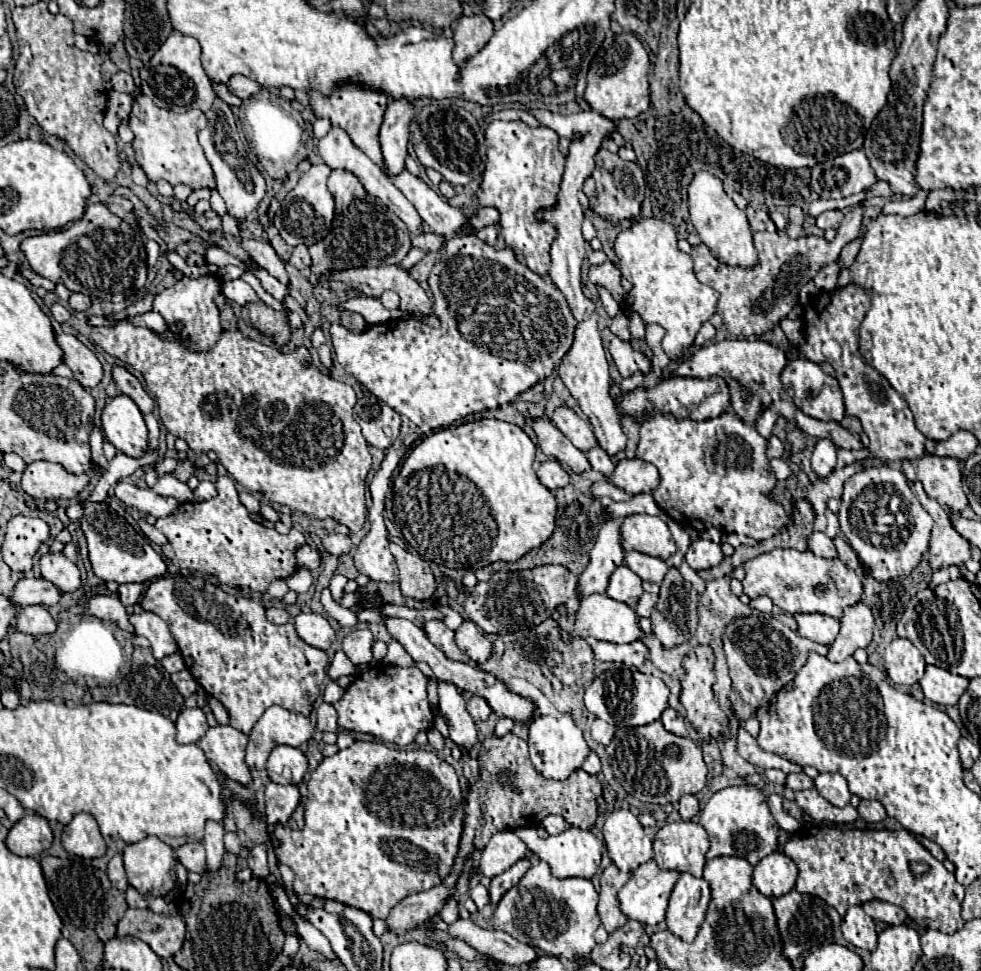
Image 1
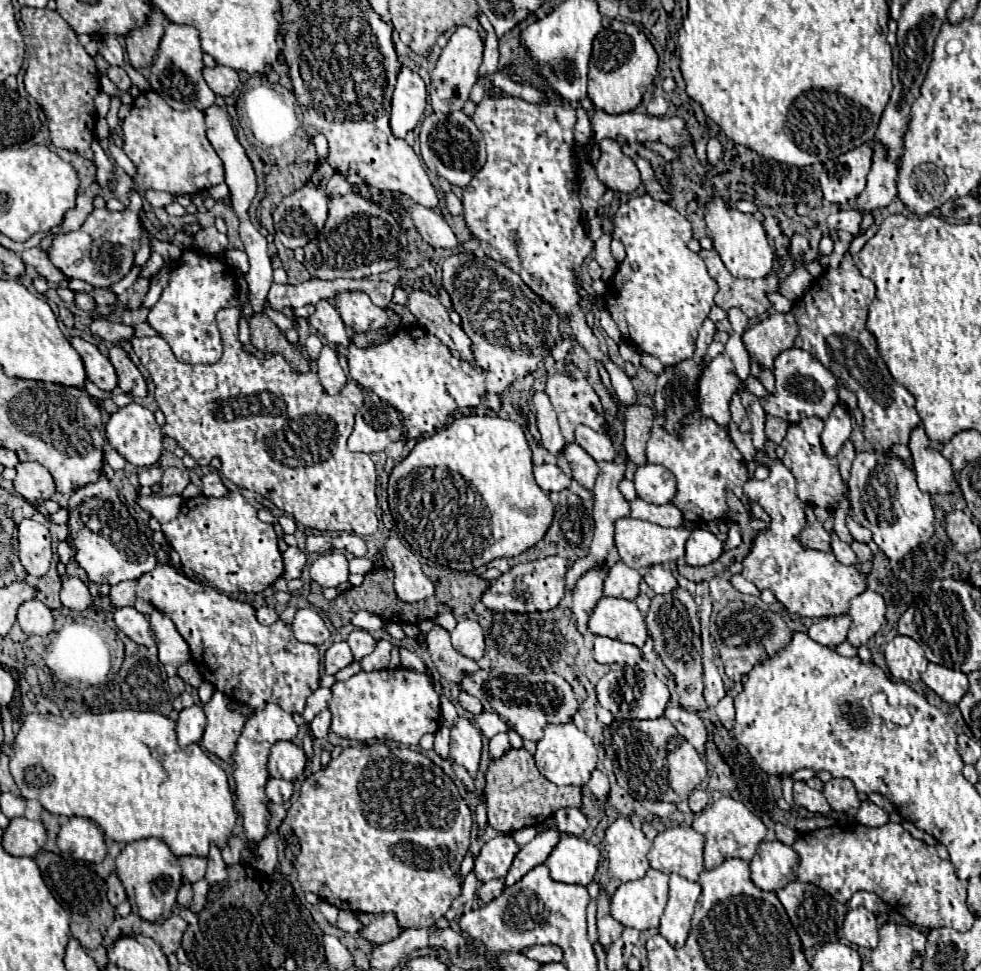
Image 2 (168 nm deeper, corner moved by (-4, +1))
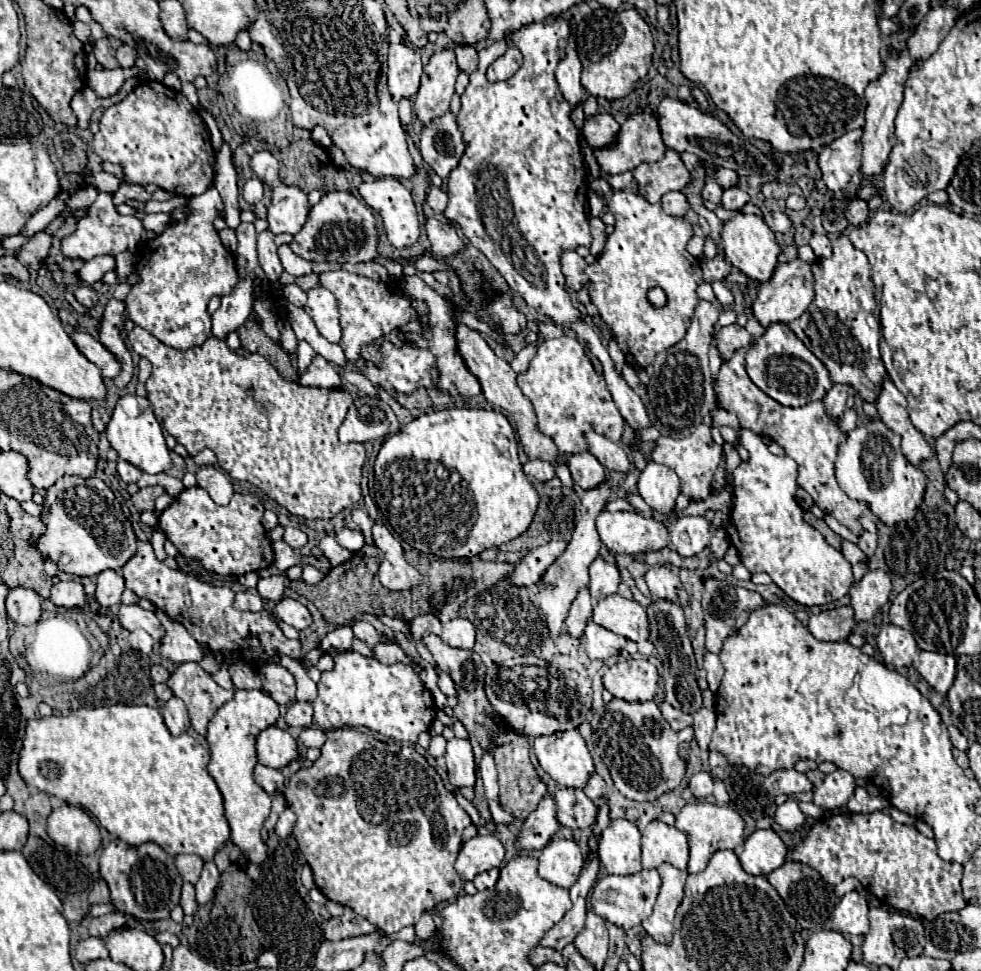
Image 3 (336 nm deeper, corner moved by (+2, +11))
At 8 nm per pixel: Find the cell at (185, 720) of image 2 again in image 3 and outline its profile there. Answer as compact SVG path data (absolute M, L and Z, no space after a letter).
M171 697L169 701L165 701L161 707L161 715L163 715L163 721L171 735L181 735L191 725L187 707L183 705L183 701L179 701L179 697Z

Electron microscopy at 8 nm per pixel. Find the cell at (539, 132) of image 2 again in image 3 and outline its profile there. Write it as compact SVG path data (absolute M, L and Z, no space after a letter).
M561 17L535 21L535 23L523 25L523 29L517 29L513 37L515 37L517 49L523 53L523 65L511 79L499 81L499 83L489 83L485 79L485 71L489 63L493 63L493 57L499 57L505 53L507 43L495 41L487 49L477 51L479 65L469 75L469 85L465 93L461 95L461 111L457 113L457 125L459 125L459 131L463 133L465 153L459 165L451 169L449 173L449 181L447 181L449 203L443 215L445 219L461 227L463 235L487 255L493 267L505 277L509 287L515 293L519 293L527 301L529 307L537 309L545 317L551 317L555 323L573 329L579 341L589 343L591 355L597 361L601 361L607 387L623 419L627 421L627 425L631 425L633 431L643 431L645 427L651 425L645 405L639 399L639 395L613 369L613 361L609 359L609 353L601 345L597 333L587 323L583 323L581 313L573 307L565 291L565 277L561 273L561 263L559 263L559 253L563 249L577 249L579 245L591 245L589 219L585 213L586 196L589 190L588 176L583 157L581 157L579 141L577 141L577 129L573 121L569 119L571 107L567 101L557 99L559 85L555 81L555 67L565 57L569 31L571 31L571 21L561 19Z

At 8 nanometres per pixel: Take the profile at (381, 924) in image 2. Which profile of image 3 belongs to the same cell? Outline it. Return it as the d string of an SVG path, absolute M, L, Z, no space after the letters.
M345 909L341 917L331 917L321 923L323 937L327 941L341 941L347 937L359 937L367 933L375 933L377 927L371 925L367 919L359 917L353 909Z

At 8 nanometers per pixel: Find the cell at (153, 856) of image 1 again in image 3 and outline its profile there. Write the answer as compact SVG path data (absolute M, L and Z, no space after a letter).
M119 839L111 841L101 853L99 873L111 891L111 903L115 909L139 921L167 919L171 909L179 905L183 879L175 867L173 857L155 843L131 847Z

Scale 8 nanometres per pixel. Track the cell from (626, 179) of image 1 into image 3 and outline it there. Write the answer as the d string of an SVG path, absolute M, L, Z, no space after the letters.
M595 113L593 117L587 117L583 123L583 135L591 149L611 145L615 139L615 133L619 131L619 123L609 113Z

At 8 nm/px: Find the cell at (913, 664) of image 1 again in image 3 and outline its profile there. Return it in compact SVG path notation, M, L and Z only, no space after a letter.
M885 625L877 635L877 647L889 667L911 667L919 657L919 647L913 635L897 625Z

